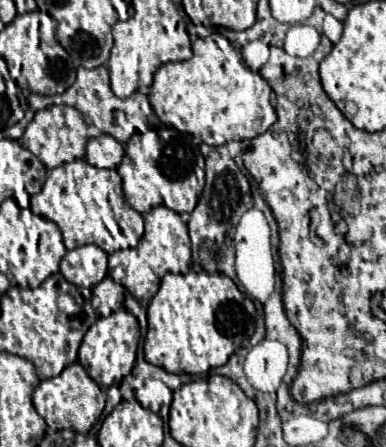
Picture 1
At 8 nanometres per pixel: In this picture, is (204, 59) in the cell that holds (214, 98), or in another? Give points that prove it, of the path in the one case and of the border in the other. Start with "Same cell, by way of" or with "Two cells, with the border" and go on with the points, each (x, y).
Same cell, by way of (214, 67)

